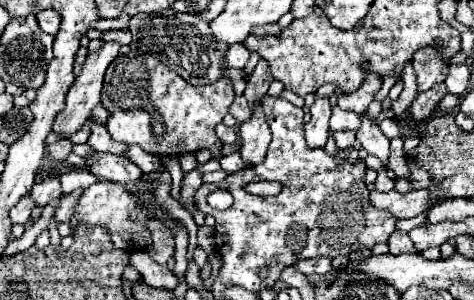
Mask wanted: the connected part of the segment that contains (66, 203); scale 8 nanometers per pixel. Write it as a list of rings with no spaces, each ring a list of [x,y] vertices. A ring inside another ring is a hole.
[[[76,189],[72,191],[70,195],[62,197],[60,199],[60,205],[56,207],[56,213],[54,213],[54,221],[56,223],[68,223],[72,219],[72,213],[74,213],[74,205],[78,201],[78,197],[84,193],[84,189]]]

